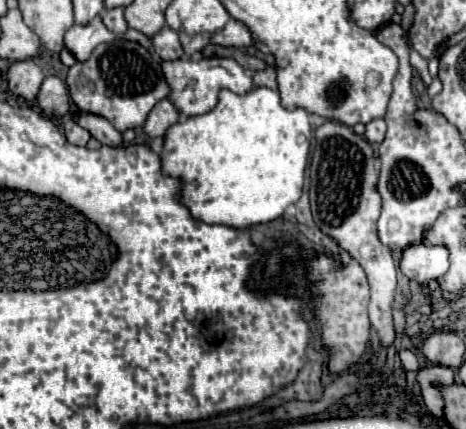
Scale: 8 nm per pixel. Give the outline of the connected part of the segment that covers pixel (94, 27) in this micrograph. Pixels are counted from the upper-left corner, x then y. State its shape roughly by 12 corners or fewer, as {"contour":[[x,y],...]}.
{"contour":[[100,16],[86,26],[74,24],[64,44],[86,60],[98,44],[110,42],[112,32]]}

